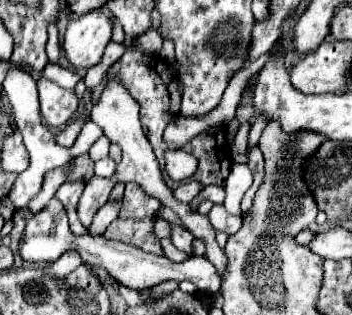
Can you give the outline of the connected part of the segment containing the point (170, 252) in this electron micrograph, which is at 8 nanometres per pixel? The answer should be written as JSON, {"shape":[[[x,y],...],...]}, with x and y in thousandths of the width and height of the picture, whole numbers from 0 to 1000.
{"shape":[[[480,752],[457,759],[457,778],[463,778],[463,797],[469,797],[469,816],[480,816],[486,829],[526,829],[526,822],[537,816],[526,797],[509,797],[509,790],[486,771]]]}

